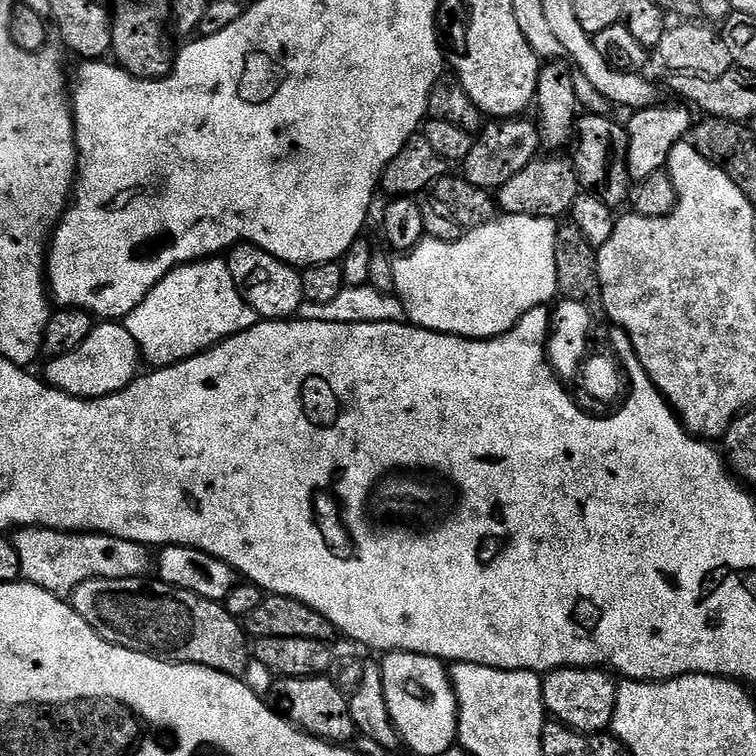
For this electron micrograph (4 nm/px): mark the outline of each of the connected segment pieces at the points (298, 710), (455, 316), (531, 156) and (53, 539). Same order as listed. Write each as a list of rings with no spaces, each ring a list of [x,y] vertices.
[[[311,676],[310,678],[280,678],[275,681],[276,696],[280,699],[279,711],[283,713],[289,724],[300,729],[308,736],[326,741],[327,744],[341,746],[351,745],[352,739],[357,739],[356,723],[354,714],[350,714],[350,700],[338,685],[328,676]]]
[[[506,214],[499,219],[499,222],[471,229],[464,235],[462,242],[438,242],[431,238],[425,238],[411,252],[405,252],[395,257],[397,260],[393,262],[392,268],[390,268],[390,274],[396,283],[395,295],[405,304],[409,321],[418,328],[425,328],[428,332],[441,332],[447,336],[461,336],[467,340],[492,340],[495,336],[505,336],[524,319],[527,312],[533,312],[541,306],[551,305],[551,300],[557,299],[560,290],[560,271],[556,265],[557,235],[558,224],[556,220],[534,218],[533,216],[509,216]]]
[[[513,118],[492,122],[479,133],[470,154],[462,161],[462,176],[479,188],[499,190],[512,178],[518,178],[518,174],[529,168],[541,152],[540,129],[533,121],[531,124],[528,118]]]
[[[25,528],[24,548],[22,544],[22,576],[27,583],[38,586],[42,590],[52,592],[61,598],[71,597],[76,589],[92,581],[111,580],[113,582],[136,582],[152,568],[154,568],[154,556],[147,547],[135,544],[129,540],[102,536],[99,534],[79,534],[77,532],[54,532],[49,528]]]

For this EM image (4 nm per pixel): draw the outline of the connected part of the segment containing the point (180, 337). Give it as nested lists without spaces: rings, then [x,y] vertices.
[[[209,258],[195,264],[184,264],[176,268],[165,278],[154,291],[145,298],[123,321],[125,328],[130,330],[134,342],[138,342],[140,355],[157,369],[167,368],[169,364],[182,364],[184,361],[200,356],[215,348],[224,340],[231,339],[250,330],[258,323],[256,312],[244,300],[240,287],[234,282],[234,274],[230,270],[227,259]]]

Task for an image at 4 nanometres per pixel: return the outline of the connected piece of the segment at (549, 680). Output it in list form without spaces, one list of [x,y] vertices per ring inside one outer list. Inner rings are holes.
[[[556,668],[547,673],[543,677],[547,715],[573,732],[600,734],[611,729],[618,691],[617,681],[611,678],[607,671],[598,668]]]

